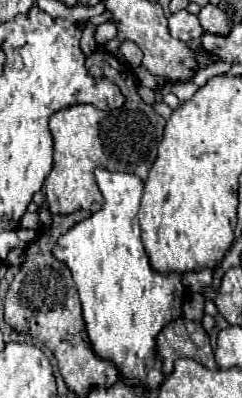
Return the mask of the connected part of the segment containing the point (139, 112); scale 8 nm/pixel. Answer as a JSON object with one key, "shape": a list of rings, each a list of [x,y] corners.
{"shape":[[[99,48],[95,50],[89,58],[87,64],[97,64],[97,70],[115,70],[115,84],[121,88],[121,92],[125,94],[127,102],[123,104],[123,108],[115,110],[115,112],[103,112],[97,106],[91,104],[73,104],[67,106],[63,110],[57,110],[51,114],[49,120],[49,128],[55,140],[55,154],[53,154],[53,170],[45,180],[45,192],[47,192],[47,204],[49,204],[49,212],[51,214],[71,214],[75,210],[91,210],[97,212],[103,206],[103,196],[101,190],[95,182],[93,170],[95,168],[105,168],[111,172],[131,172],[137,174],[141,180],[147,180],[147,172],[151,168],[151,164],[155,162],[157,156],[157,146],[161,142],[161,134],[165,128],[165,118],[159,116],[155,112],[153,106],[149,106],[147,102],[141,100],[141,96],[137,94],[137,82],[135,82],[135,74],[129,66],[123,66],[111,52]]]}

